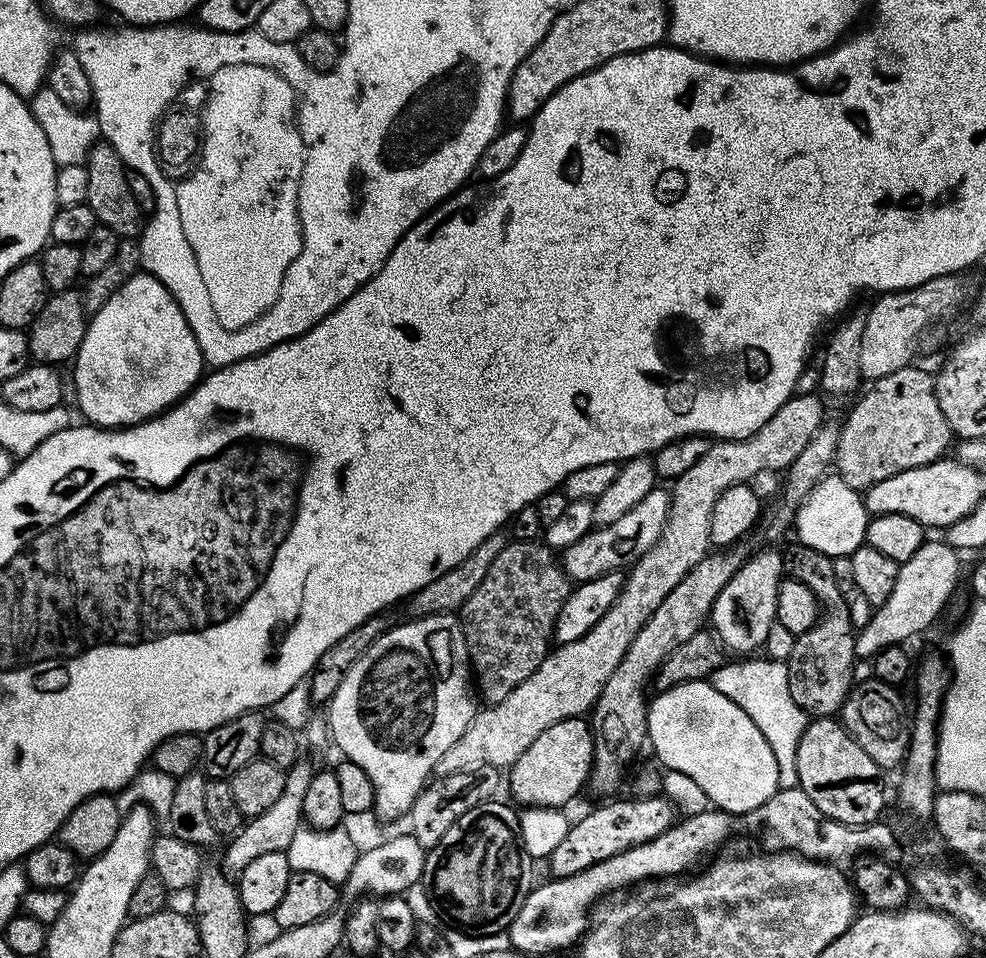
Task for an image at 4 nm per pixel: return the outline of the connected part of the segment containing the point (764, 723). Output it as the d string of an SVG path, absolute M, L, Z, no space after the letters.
M744 658L741 664L725 662L712 671L710 681L727 698L733 699L750 716L751 721L762 730L762 735L774 750L775 761L778 762L779 787L795 788L798 778L798 742L804 733L804 727L808 725L810 717L797 706L794 698L790 698L790 686L788 685L788 665L783 660L752 660L756 658Z

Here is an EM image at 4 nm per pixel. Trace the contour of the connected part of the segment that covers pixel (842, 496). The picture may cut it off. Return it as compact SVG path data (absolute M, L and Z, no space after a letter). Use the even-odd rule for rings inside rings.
M825 474L809 491L808 497L801 502L800 507L796 510L794 521L795 539L799 543L810 546L814 550L827 552L829 556L851 556L854 550L863 546L866 526L870 519L868 507L864 504L863 495L857 489L846 486L846 482L835 474Z

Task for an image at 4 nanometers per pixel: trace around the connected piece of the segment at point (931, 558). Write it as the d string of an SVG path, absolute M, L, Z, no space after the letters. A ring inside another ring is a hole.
M925 539L913 556L900 565L898 579L890 598L875 609L869 624L856 633L856 654L860 658L871 658L891 644L904 644L911 636L924 632L940 616L948 599L956 590L960 578L960 560L957 549L951 548L943 539Z

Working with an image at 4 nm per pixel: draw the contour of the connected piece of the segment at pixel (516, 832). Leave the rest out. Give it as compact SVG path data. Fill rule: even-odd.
M500 798L483 800L478 806L466 810L466 814L462 814L462 818L458 818L458 822L454 822L454 826L446 830L438 846L427 849L422 881L428 896L428 908L431 915L434 914L441 920L439 923L445 929L464 932L470 936L507 933L518 910L522 910L522 902L526 902L531 894L534 887L534 861L524 849L517 809L511 803L508 804L503 804Z

